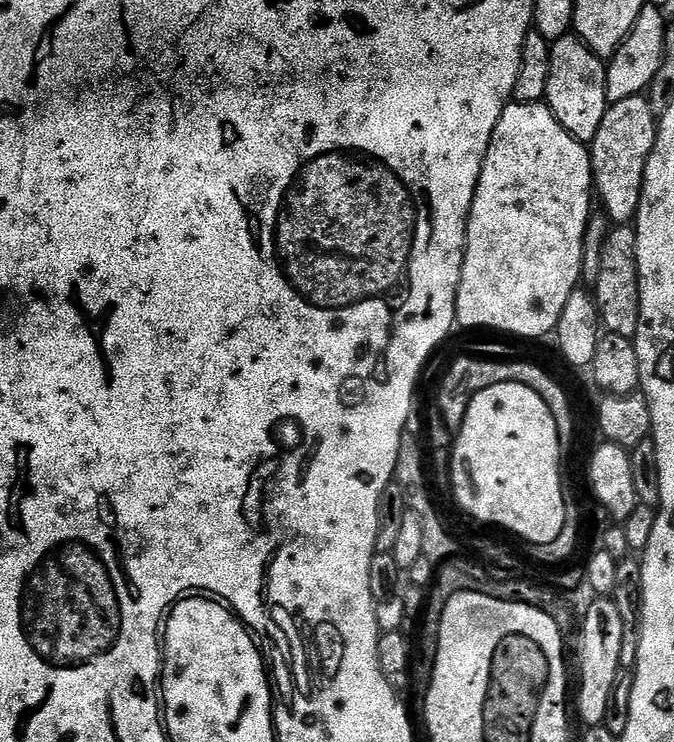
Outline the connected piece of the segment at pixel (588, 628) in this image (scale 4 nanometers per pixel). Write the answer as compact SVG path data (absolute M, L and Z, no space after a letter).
M611 598L593 599L593 604L584 612L584 629L580 632L580 716L585 720L585 725L603 725L606 714L607 700L614 687L614 678L620 670L620 655L624 641L624 627L622 614L618 614L618 606Z

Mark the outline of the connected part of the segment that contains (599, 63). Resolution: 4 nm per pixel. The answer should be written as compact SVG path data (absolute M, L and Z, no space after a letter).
M572 34L551 41L551 45L547 106L575 140L590 142L594 134L598 134L598 126L602 126L602 118L609 106L606 94L608 69L605 61L591 52L583 40Z

